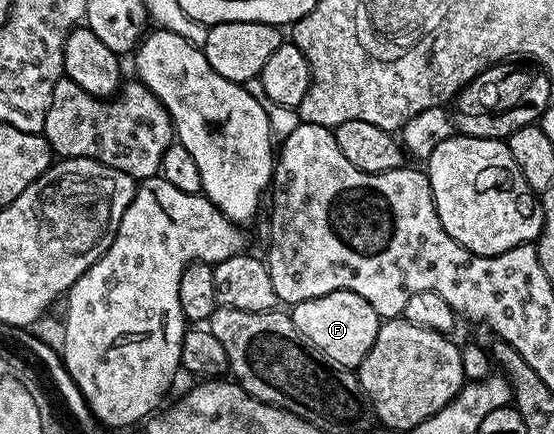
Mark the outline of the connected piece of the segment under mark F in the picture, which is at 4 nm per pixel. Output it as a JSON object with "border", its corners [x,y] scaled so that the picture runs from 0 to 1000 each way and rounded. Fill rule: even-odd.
{"border":[[[599,671],[592,680],[578,680],[570,689],[556,689],[549,698],[534,698],[522,714],[523,730],[531,737],[534,763],[556,781],[592,827],[610,841],[644,846],[652,841],[657,818],[671,800],[682,770],[686,733],[682,719],[664,698],[664,689],[650,689],[635,671]]]}

